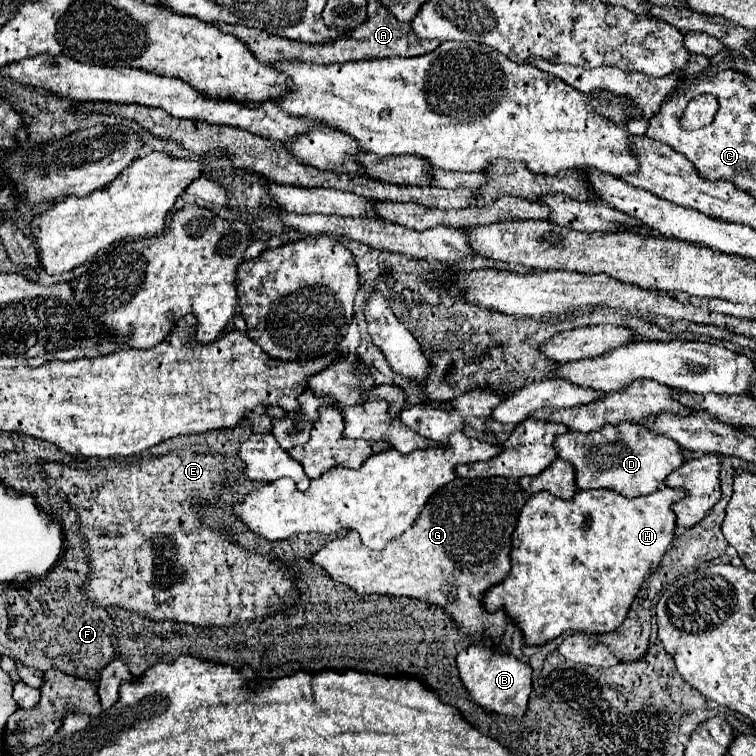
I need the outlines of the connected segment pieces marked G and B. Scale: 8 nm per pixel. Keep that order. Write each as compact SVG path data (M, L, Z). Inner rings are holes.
M454 478L450 484L438 488L430 496L422 514L418 516L418 522L414 522L414 526L402 536L394 538L382 552L370 552L366 546L362 546L356 532L348 532L344 538L332 540L324 548L320 548L312 556L312 562L320 566L334 582L352 588L362 598L370 594L384 594L392 598L406 596L436 604L446 614L450 614L464 636L482 634L482 638L490 638L496 646L506 628L506 614L486 612L482 608L482 596L486 588L502 582L510 570L510 536L516 528L518 514L526 498L528 494L520 490L516 480L510 478Z
M472 644L470 648L462 650L456 662L458 662L458 676L474 704L478 704L482 710L492 712L492 714L514 716L514 718L524 716L528 708L528 698L532 692L530 664L524 664L514 656L500 654L498 650L490 646L482 646L482 644Z

